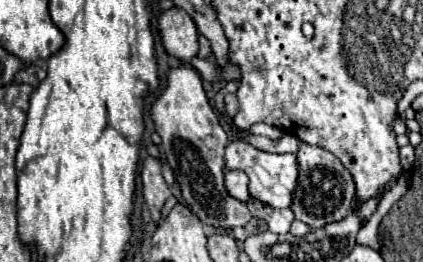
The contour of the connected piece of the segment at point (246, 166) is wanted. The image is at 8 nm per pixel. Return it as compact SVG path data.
M236 139L230 145L226 145L226 153L224 153L224 165L228 171L244 171L250 179L248 191L250 197L258 199L264 205L276 207L276 209L286 209L292 205L292 195L296 191L298 185L298 161L296 155L274 155L274 153L266 153L260 151L256 147L252 147L250 143Z

